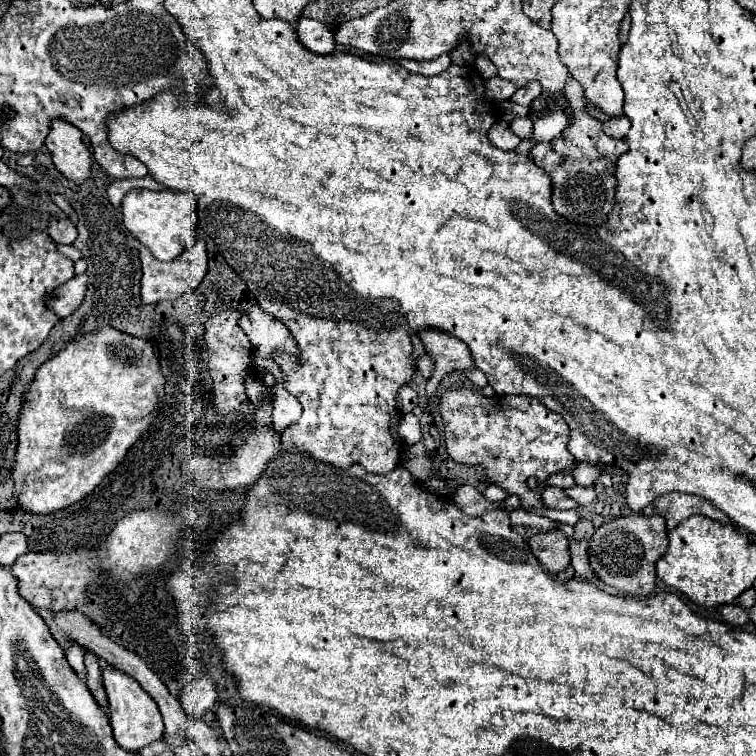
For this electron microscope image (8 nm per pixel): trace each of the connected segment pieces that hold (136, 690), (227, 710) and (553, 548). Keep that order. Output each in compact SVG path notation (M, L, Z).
M114 665L102 667L102 683L108 695L108 707L110 707L110 725L114 729L114 739L118 745L122 745L128 751L138 751L144 745L152 743L154 739L162 737L164 723L162 715L158 711L156 701L140 687L140 683L134 677L128 677L124 671L120 671Z
M218 703L216 705L216 719L218 725L222 727L222 735L226 741L232 741L232 723L236 721L236 707L226 705L226 703Z
M546 531L536 533L528 541L532 553L542 563L542 567L550 573L560 573L570 565L568 557L568 537L564 531Z

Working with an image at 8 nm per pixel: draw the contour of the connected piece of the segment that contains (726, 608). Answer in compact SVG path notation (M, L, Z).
M736 603L734 605L722 605L718 611L724 617L724 621L728 625L732 625L732 627L740 627L740 625L744 625L748 621L748 613L742 607L738 607Z

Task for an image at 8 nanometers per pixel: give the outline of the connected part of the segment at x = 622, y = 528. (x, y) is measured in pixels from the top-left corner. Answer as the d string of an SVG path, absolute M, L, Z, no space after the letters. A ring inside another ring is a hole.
M630 515L604 523L588 541L588 557L598 579L628 595L652 595L656 589L656 561L668 549L666 521L660 515Z

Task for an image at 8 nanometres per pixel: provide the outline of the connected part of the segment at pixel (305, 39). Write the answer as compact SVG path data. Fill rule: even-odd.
M306 17L298 19L298 39L300 43L318 55L330 55L336 51L334 29L328 29L322 21L312 21Z

